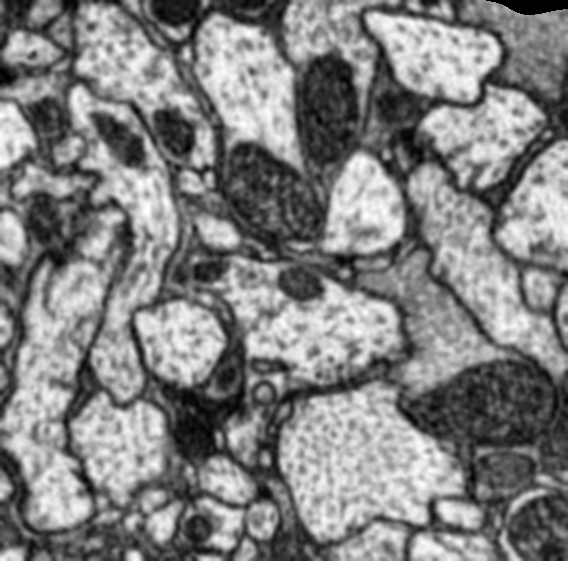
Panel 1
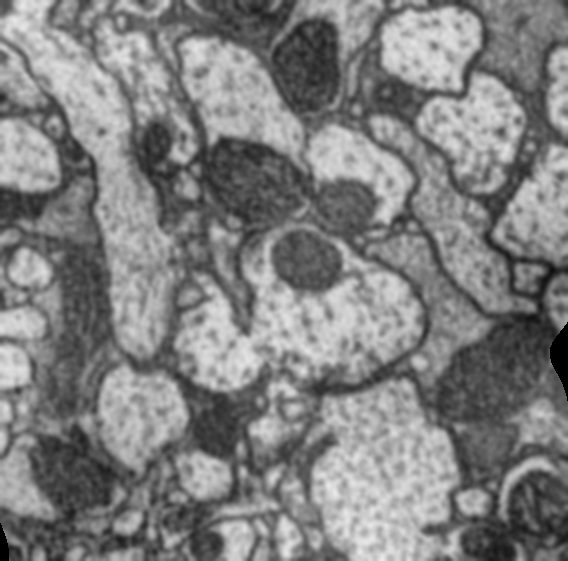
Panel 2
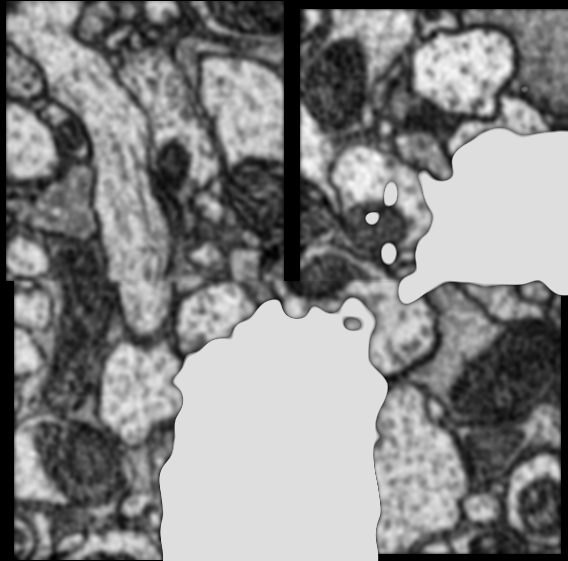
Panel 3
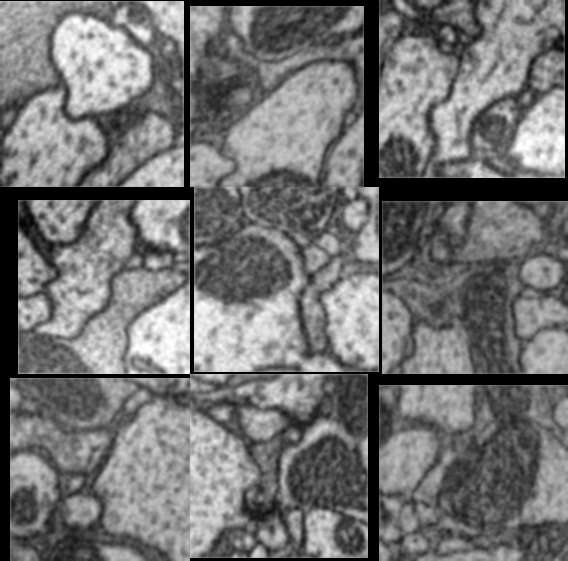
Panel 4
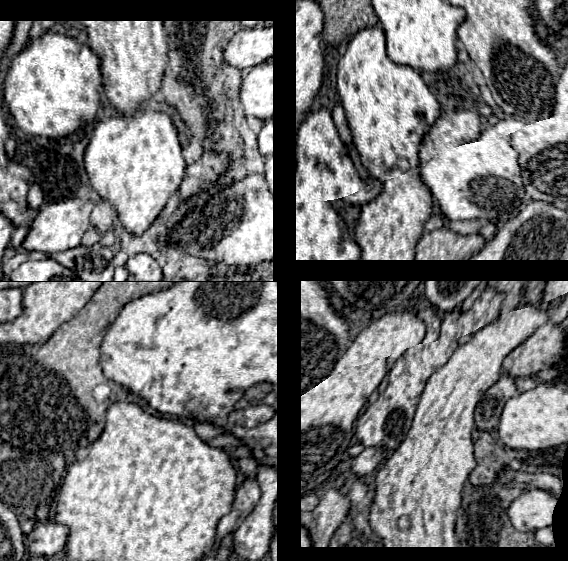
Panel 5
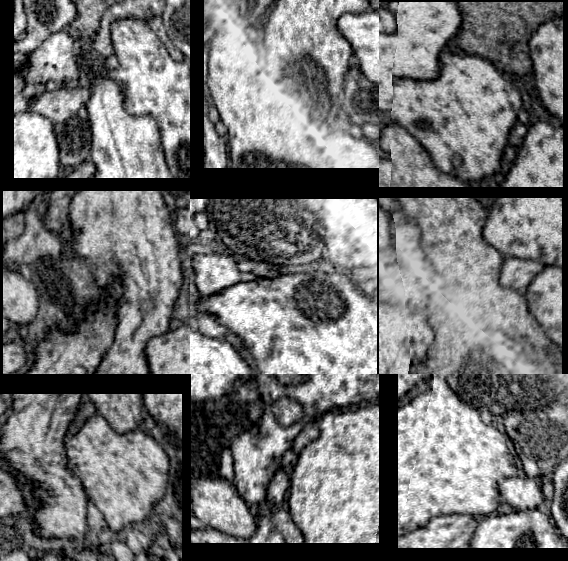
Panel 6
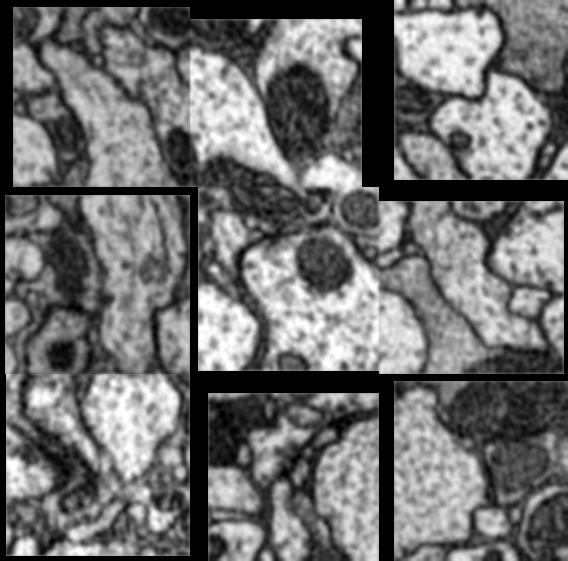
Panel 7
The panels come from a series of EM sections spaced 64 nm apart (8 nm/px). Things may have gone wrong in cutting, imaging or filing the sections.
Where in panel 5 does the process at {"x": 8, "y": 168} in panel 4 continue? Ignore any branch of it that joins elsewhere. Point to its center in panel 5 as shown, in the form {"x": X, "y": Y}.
{"x": 381, "y": 105}

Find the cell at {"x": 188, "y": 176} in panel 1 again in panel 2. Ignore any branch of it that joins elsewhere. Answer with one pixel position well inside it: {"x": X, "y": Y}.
{"x": 185, "y": 186}

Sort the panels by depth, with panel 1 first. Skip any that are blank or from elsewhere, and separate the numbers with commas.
1, 6, 7, 5, 2, 3, 4

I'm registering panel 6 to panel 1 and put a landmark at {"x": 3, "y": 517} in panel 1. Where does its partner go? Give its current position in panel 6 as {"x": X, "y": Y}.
{"x": 1, "y": 528}

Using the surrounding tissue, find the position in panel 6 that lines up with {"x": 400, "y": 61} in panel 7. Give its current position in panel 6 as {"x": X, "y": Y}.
{"x": 366, "y": 63}

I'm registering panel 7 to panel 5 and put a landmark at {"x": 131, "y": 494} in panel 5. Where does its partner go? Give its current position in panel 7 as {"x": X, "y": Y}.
{"x": 413, "y": 478}

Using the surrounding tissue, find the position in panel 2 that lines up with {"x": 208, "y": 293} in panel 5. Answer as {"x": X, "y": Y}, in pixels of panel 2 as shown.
{"x": 323, "y": 261}

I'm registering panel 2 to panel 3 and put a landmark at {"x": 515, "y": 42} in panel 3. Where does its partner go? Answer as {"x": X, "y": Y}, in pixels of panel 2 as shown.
{"x": 488, "y": 20}

